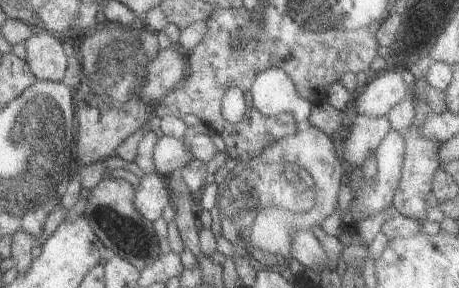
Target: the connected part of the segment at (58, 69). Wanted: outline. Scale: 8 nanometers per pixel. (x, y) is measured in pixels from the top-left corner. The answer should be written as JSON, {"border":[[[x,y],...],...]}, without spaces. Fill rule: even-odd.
{"border":[[[46,30],[34,33],[24,46],[24,61],[35,79],[61,82],[67,66],[67,56],[62,52],[61,39]]]}

